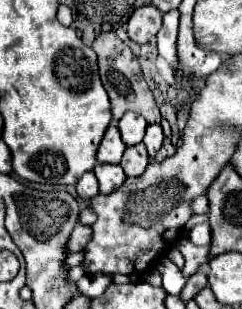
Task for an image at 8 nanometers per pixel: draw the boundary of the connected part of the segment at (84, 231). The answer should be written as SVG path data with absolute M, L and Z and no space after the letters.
M79 223L79 227L75 227L75 231L73 231L71 239L69 239L69 245L67 245L69 251L71 251L71 253L81 251L81 249L87 245L87 239L91 239L91 227Z

